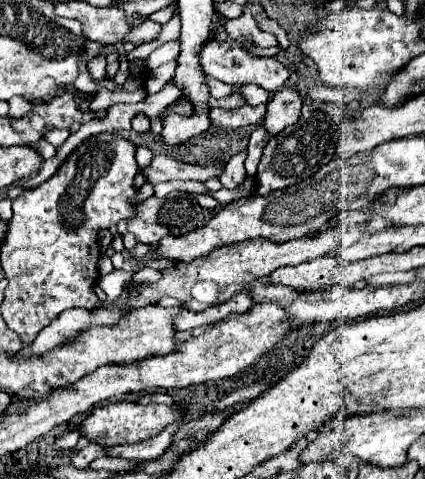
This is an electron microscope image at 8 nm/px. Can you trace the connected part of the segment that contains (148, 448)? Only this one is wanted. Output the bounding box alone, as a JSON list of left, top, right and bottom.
[106,423,180,461]

